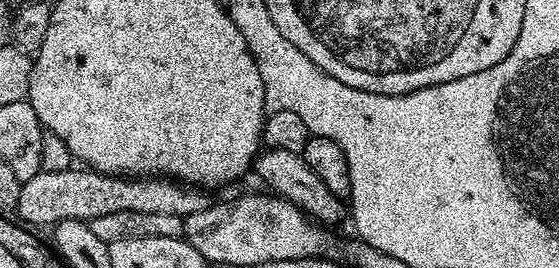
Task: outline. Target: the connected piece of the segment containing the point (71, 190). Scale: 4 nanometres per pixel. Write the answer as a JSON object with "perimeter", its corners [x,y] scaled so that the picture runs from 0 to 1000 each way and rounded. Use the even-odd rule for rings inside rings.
{"perimeter":[[[132,619],[97,642],[73,638],[63,649],[63,664],[39,683],[29,802],[52,843],[93,843],[114,821],[157,828],[184,813],[190,799],[213,799],[220,784],[234,784],[242,799],[313,799],[329,813],[374,776],[376,735],[367,735],[372,728],[352,724],[360,731],[345,731],[338,746],[336,698],[301,701],[299,690],[279,687],[274,672],[279,668],[199,657],[152,619]]]}

